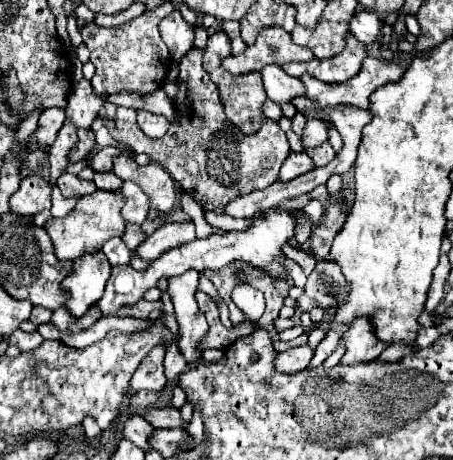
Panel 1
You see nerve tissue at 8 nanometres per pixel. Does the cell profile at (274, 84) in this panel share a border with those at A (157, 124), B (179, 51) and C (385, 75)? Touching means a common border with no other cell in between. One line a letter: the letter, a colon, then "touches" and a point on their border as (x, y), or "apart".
A: apart
B: apart
C: touches (304, 85)

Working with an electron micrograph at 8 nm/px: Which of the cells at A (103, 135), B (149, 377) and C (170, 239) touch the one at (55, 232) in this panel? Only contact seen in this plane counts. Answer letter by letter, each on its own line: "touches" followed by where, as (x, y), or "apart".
A: apart
B: apart
C: apart

